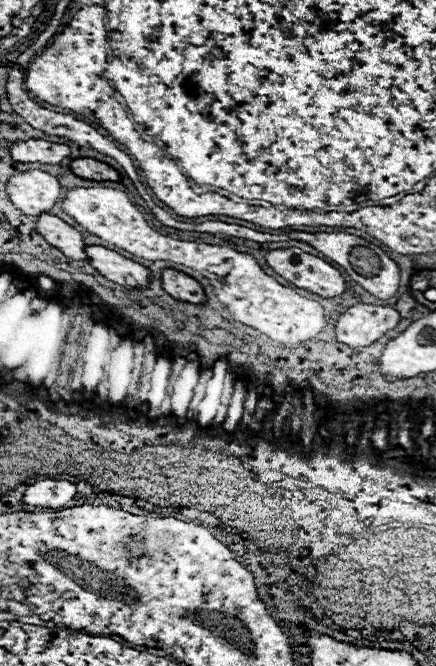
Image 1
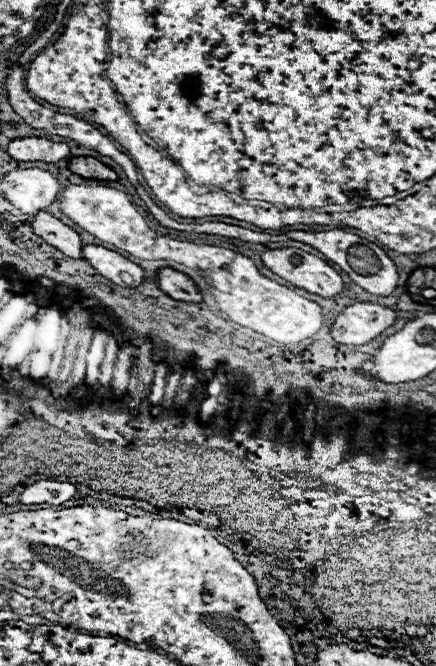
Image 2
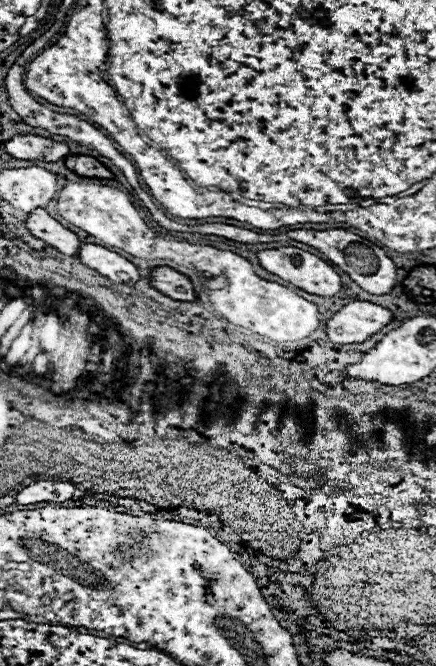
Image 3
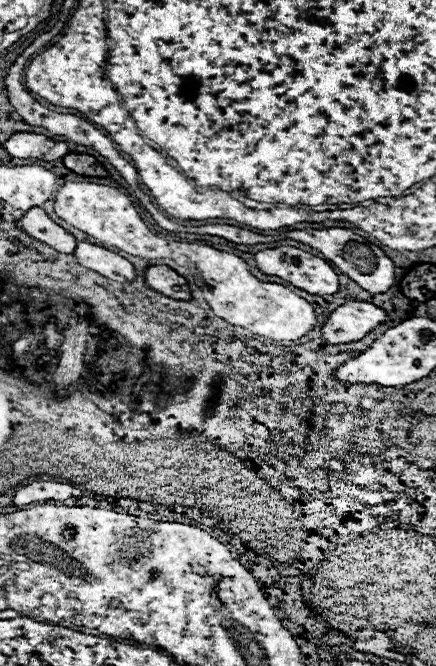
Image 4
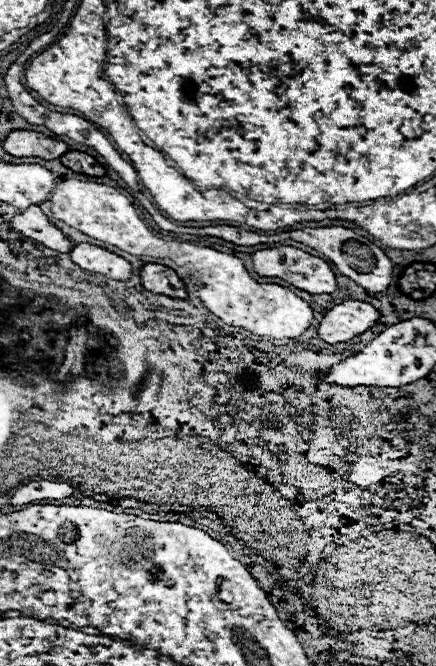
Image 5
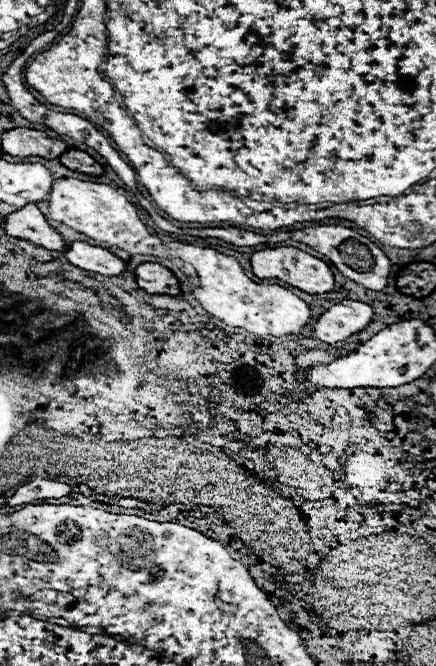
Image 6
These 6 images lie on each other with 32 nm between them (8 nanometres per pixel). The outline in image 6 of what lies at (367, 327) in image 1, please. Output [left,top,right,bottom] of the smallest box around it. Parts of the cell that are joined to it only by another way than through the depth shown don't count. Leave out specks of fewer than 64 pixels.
[314,300,374,344]

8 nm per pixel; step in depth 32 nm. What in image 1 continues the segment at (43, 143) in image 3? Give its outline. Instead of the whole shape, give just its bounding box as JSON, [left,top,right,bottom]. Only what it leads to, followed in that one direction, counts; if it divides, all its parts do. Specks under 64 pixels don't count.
[10,140,70,164]

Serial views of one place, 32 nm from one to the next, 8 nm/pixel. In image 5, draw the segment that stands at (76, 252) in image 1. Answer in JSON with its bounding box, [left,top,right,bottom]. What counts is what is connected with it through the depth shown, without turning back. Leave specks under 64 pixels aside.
[12,206,74,252]

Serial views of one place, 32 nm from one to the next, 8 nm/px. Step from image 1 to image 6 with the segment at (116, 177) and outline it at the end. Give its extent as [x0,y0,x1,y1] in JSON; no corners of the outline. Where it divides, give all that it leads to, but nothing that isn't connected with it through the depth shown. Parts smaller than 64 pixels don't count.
[60,148,104,176]

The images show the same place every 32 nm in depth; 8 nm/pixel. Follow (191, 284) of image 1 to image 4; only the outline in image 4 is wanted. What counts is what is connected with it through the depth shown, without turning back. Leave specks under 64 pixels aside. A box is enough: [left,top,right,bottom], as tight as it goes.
[146,266,192,300]

